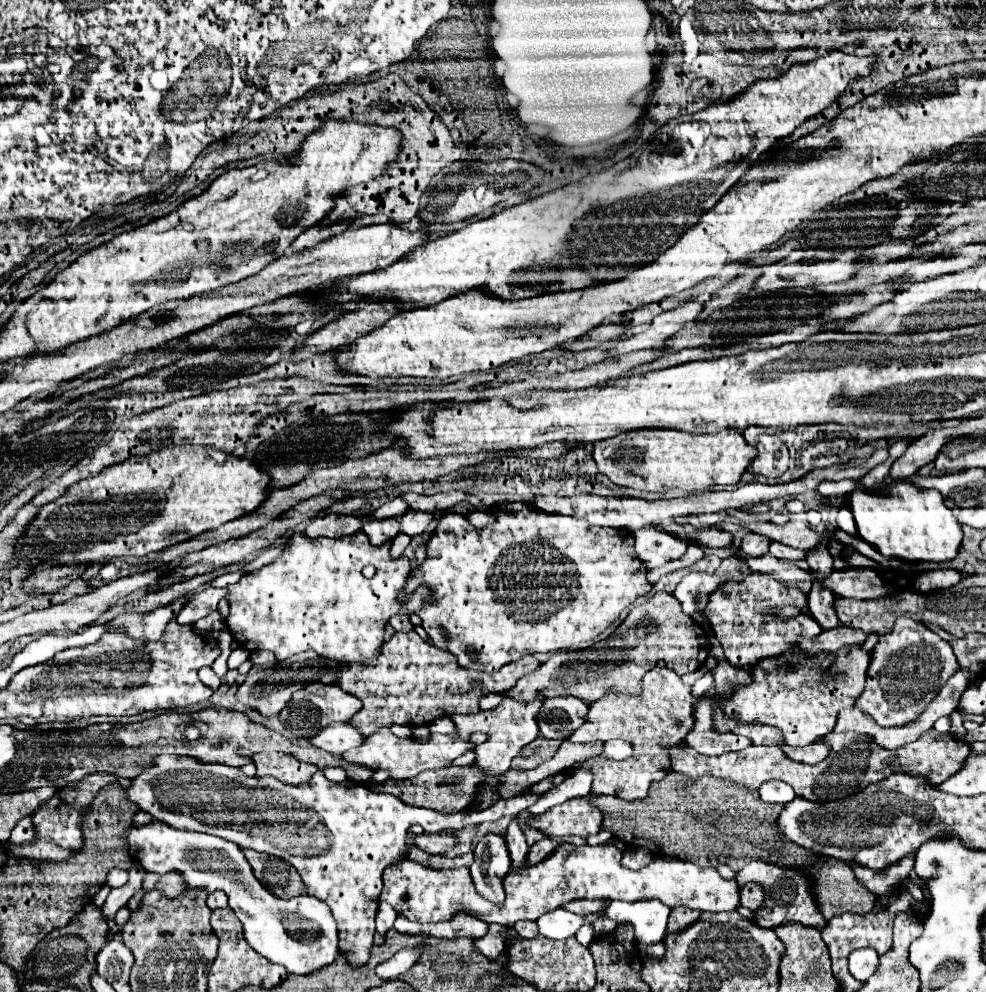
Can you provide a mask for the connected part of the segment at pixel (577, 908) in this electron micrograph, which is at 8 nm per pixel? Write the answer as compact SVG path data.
M576 900L576 902L568 902L564 908L574 912L574 914L580 914L580 916L586 916L586 914L592 914L592 912L598 912L602 908L602 900Z

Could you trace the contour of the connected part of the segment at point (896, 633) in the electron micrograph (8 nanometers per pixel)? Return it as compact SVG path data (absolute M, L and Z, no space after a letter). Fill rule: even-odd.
M900 616L894 622L894 628L880 636L878 644L870 652L866 688L856 704L880 726L904 726L920 716L958 668L952 646L946 640L934 634L926 624Z

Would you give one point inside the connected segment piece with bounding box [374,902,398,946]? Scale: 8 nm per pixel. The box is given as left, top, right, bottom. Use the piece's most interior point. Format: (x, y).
(385, 918)

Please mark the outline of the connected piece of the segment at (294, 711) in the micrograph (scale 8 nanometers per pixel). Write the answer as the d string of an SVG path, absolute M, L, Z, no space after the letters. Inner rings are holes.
M308 686L306 690L294 692L286 708L280 712L280 720L284 728L292 732L296 738L310 740L332 722L348 722L360 708L362 708L362 702L338 686Z

